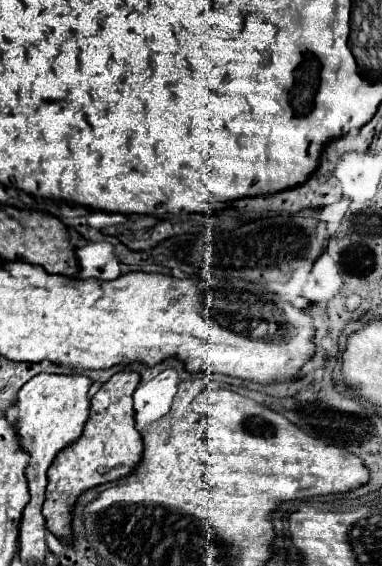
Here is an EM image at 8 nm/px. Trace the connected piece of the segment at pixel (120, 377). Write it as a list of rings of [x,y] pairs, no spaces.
[[[119,371],[101,389],[91,397],[89,421],[85,423],[83,435],[57,453],[53,465],[47,471],[47,499],[43,505],[43,515],[47,519],[47,527],[55,537],[69,539],[71,537],[71,505],[79,497],[81,491],[115,481],[125,477],[141,459],[143,441],[139,431],[135,429],[135,411],[133,411],[133,391],[137,389],[141,375],[135,371]]]

